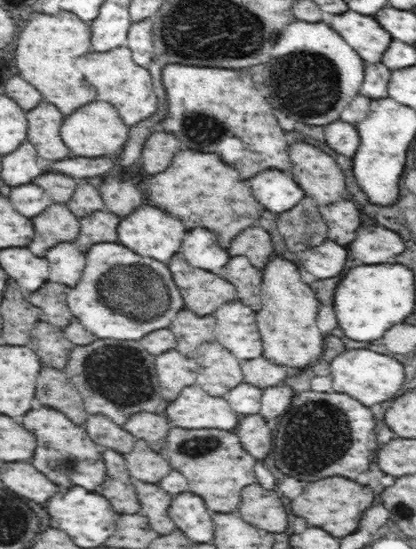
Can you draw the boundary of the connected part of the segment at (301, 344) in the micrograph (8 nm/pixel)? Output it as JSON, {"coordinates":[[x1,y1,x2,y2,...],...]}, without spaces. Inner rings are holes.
{"coordinates":[[273,253,262,268,263,279,259,295,261,306,256,321,262,339,262,356,274,365,305,369,318,361,325,347,325,336,317,327,319,301,311,286,301,281,299,265]]}

